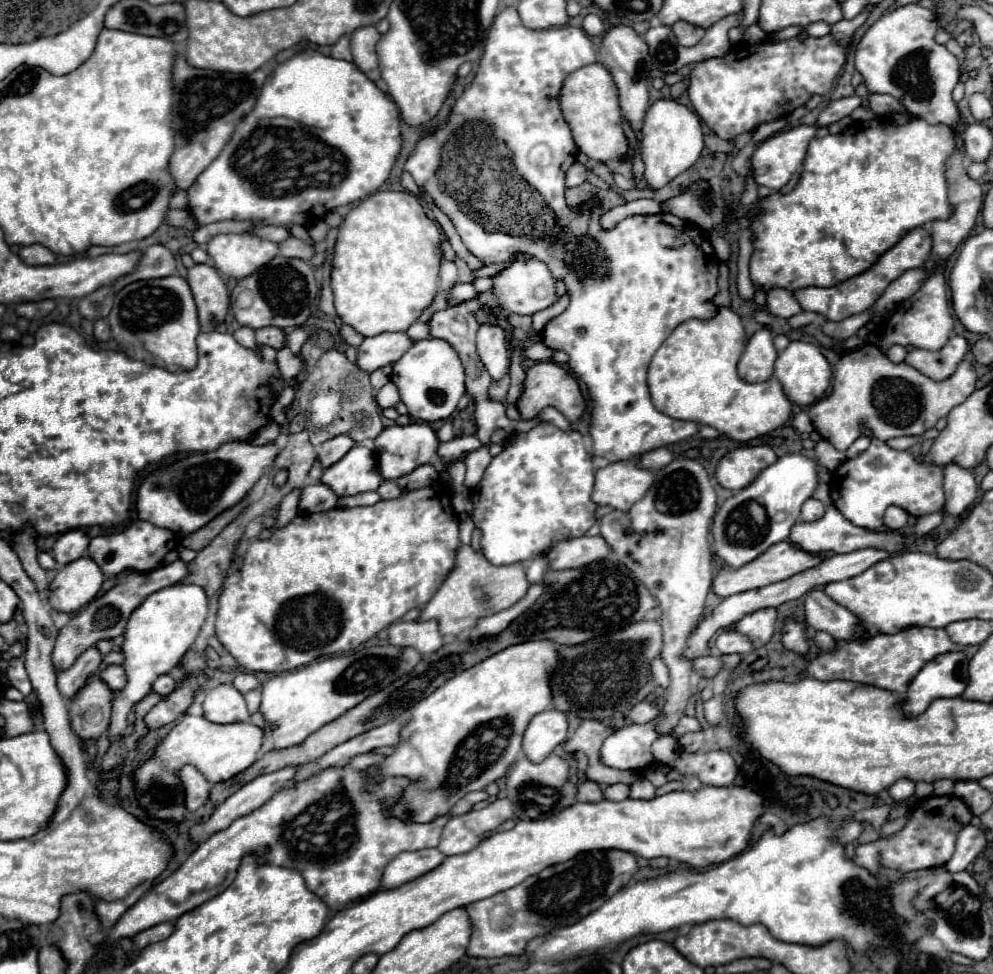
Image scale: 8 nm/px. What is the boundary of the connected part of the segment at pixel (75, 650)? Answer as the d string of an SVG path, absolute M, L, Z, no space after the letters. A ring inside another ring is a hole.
M175 560L173 564L169 566L163 566L163 568L157 568L153 570L151 574L131 574L125 584L119 584L119 586L113 586L111 590L107 590L105 594L97 596L95 600L91 600L79 614L75 614L61 630L59 630L59 636L55 640L55 650L51 654L53 658L53 666L57 670L65 670L69 668L81 654L83 650L91 648L97 640L101 638L115 638L115 636L121 636L125 632L125 626L127 626L127 620L131 616L131 612L151 594L151 592L157 592L161 588L167 588L167 586L173 586L177 582L181 582L185 576L189 576L189 568L185 562L181 560Z

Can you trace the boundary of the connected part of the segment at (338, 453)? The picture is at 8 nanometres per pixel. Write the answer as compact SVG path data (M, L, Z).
M339 434L317 446L317 458L321 460L323 468L329 468L337 460L341 460L353 446L355 446L355 440L349 434Z

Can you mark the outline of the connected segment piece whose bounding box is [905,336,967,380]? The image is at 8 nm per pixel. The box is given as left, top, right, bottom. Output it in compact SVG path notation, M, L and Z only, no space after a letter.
M951 336L949 342L937 352L923 348L909 350L905 362L933 380L945 380L965 358L965 352L967 352L967 340L963 336Z

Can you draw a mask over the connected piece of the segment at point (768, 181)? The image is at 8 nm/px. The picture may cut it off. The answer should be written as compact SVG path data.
M799 125L797 128L791 128L787 132L779 132L775 136L769 136L767 140L759 142L755 152L751 154L751 166L753 166L753 178L759 186L767 186L771 190L781 190L791 176L801 168L809 140L817 134L819 126Z

